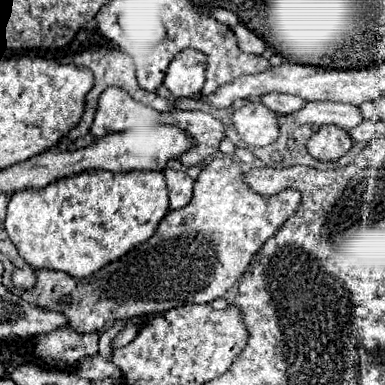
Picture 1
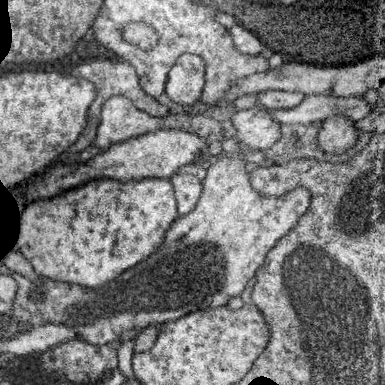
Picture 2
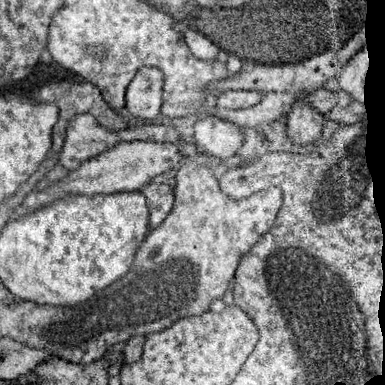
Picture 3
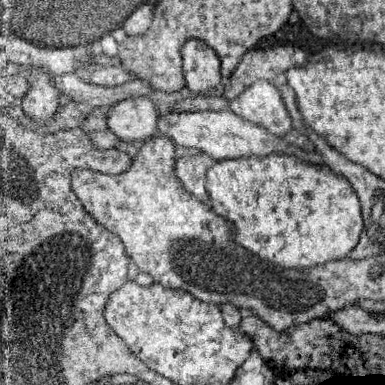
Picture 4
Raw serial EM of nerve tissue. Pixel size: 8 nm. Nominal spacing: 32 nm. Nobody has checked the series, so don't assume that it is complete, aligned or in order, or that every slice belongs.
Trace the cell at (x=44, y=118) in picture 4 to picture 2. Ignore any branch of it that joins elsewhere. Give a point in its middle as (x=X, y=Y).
(x=337, y=136)

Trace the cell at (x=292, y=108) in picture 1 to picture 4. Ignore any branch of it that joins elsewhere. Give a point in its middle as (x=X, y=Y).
(x=112, y=77)

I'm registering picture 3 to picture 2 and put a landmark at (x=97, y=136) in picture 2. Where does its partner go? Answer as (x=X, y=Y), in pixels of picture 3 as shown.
(x=63, y=156)

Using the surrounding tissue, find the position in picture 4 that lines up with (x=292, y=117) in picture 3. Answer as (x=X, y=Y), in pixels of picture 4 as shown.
(x=54, y=99)

